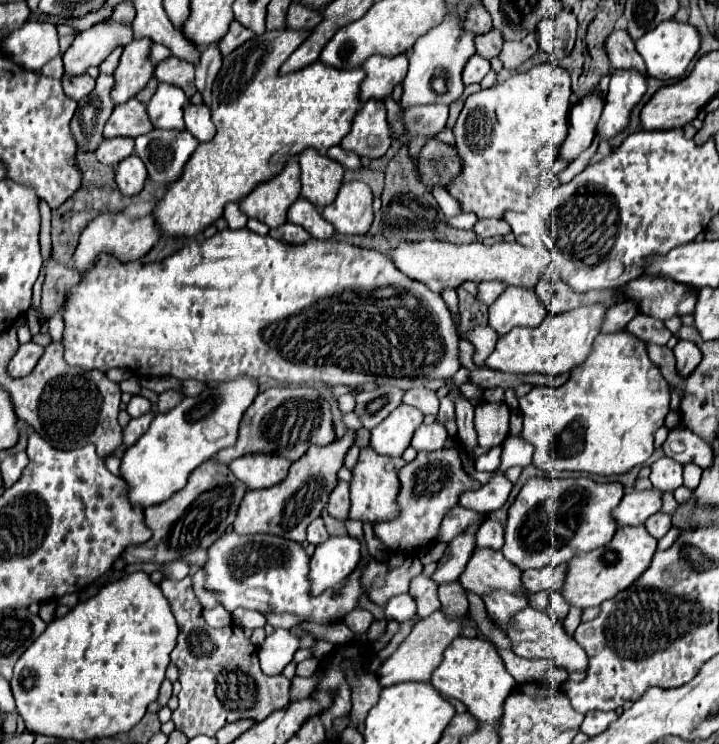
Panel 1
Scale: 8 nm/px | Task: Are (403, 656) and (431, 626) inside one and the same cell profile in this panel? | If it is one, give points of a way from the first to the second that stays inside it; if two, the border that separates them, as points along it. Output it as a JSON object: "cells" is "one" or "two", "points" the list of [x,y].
{"cells":"one","points":[[416,642]]}

